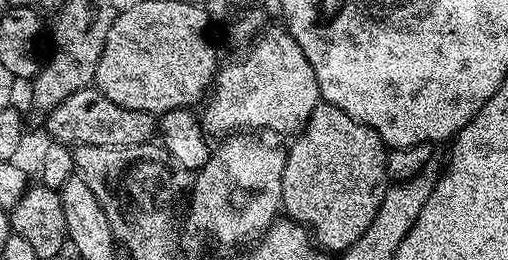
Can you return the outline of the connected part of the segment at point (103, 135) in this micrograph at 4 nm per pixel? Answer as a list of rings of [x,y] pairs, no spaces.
[[[96,88],[80,90],[58,106],[48,111],[45,126],[49,129],[49,138],[55,142],[63,142],[70,147],[77,145],[107,145],[115,147],[145,146],[148,138],[155,134],[154,115],[136,110],[123,108]]]

